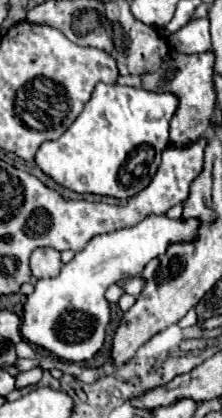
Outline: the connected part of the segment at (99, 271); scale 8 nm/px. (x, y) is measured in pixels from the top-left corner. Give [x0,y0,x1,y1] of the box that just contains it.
[21,216,199,362]

